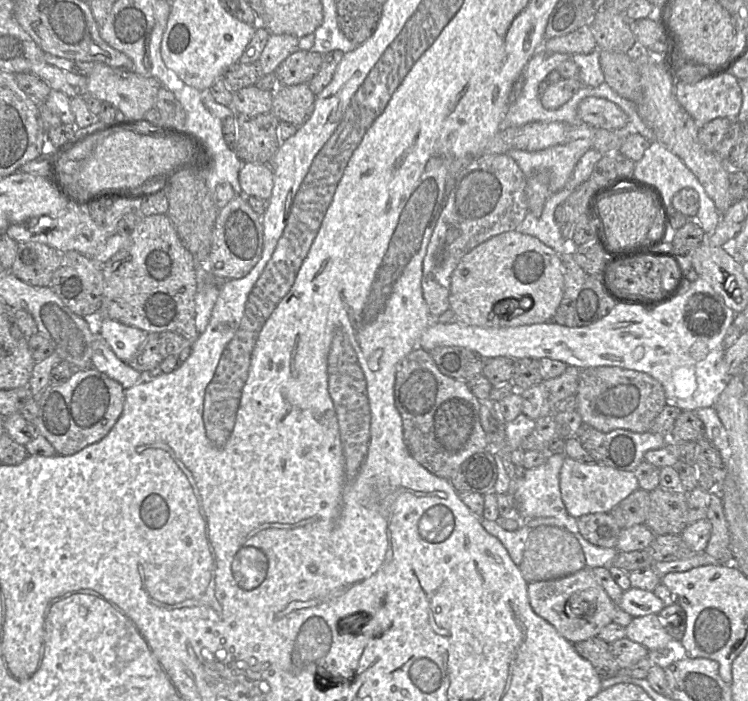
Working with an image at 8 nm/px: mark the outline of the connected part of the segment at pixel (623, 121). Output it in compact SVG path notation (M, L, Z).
M587 97L578 106L578 117L583 123L608 130L629 127L627 114L615 103L599 97Z

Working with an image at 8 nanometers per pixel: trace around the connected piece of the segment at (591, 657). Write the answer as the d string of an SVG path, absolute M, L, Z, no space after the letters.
M594 637L573 645L575 651L592 664L601 680L619 674L620 667L611 653L610 644L607 642Z

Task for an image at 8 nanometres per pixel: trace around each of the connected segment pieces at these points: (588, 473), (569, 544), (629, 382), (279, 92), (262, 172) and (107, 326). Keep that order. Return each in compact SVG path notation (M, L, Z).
M565 457L559 486L567 514L573 518L595 513L610 513L621 501L639 489L634 472L619 471L605 465L588 465Z
M554 526L534 528L525 545L520 572L527 583L554 580L586 568L586 560L579 541L567 530Z
M611 366L579 369L576 390L577 412L584 424L602 432L616 429L634 433L650 431L652 423L666 405L663 386L650 375Z
M308 84L278 86L273 93L271 112L280 122L301 127L311 117L315 99Z
M242 163L239 182L243 195L269 200L274 186L274 174L268 164Z
M100 319L95 324L97 333L124 362L131 359L147 336L147 333L139 328L127 326L112 319Z

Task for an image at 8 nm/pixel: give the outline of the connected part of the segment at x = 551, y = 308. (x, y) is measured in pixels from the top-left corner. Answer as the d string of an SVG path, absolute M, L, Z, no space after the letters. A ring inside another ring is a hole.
M516 230L503 232L480 243L462 257L451 275L449 303L455 320L463 324L510 328L552 321L564 292L560 256L539 239Z

